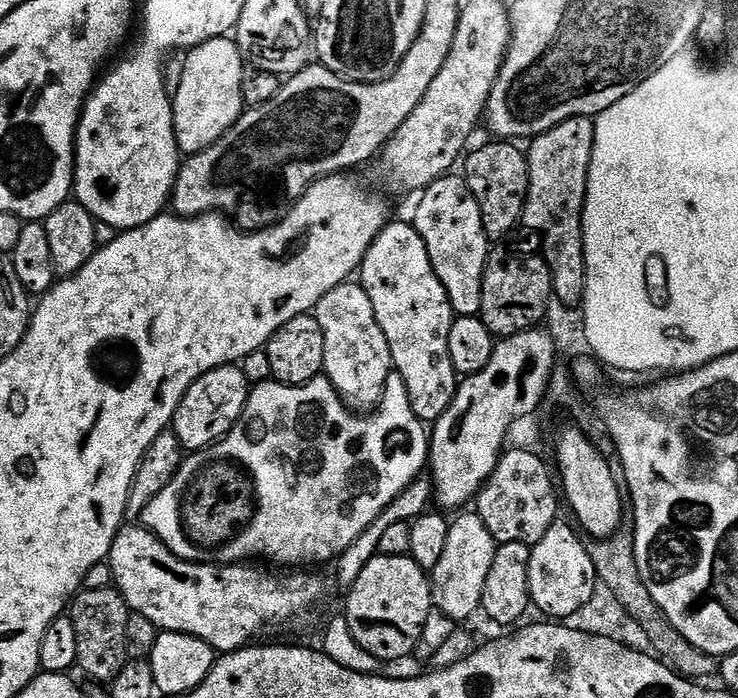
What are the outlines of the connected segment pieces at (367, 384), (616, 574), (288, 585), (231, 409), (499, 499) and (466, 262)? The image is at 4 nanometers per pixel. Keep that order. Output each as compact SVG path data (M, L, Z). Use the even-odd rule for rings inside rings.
M356 282L339 284L318 301L314 315L324 343L323 375L349 408L360 414L373 411L384 397L384 383L388 381L393 366L386 334L382 334L382 326L378 326L366 290Z
M628 530L616 531L604 540L593 539L588 544L588 553L594 562L598 580L610 588L614 598L625 608L628 617L638 622L638 625L642 626L642 630L650 635L651 649L659 657L669 661L678 674L694 682L703 681L702 678L708 678L711 675L714 676L718 670L717 659L690 646L681 635L675 634L673 627L667 624L660 608L651 598L650 590L646 590L646 586L638 574L638 566L634 558L635 545L632 532Z
M143 526L121 527L107 563L112 568L115 587L128 603L131 611L150 618L157 629L166 632L181 632L194 638L204 639L217 653L227 654L245 647L255 636L263 634L267 628L284 628L303 616L308 616L320 604L324 596L324 580L315 576L312 570L288 570L285 576L276 577L264 566L239 564L195 564L178 558L160 539Z
M224 364L221 368L212 368L203 372L184 392L176 408L176 417L170 428L180 439L181 449L203 450L211 448L218 440L223 440L226 433L240 420L244 407L248 405L250 385L238 366Z
M522 448L505 451L497 460L496 469L489 474L484 487L475 497L475 511L500 544L518 542L534 545L544 537L552 524L557 523L558 488L554 483L553 473L552 476L548 473L547 466L539 460L540 458L537 453L525 452Z
M456 174L443 176L419 193L416 213L410 217L442 282L456 316L479 316L482 306L482 278L490 255L490 241L482 226L482 214L468 183Z

